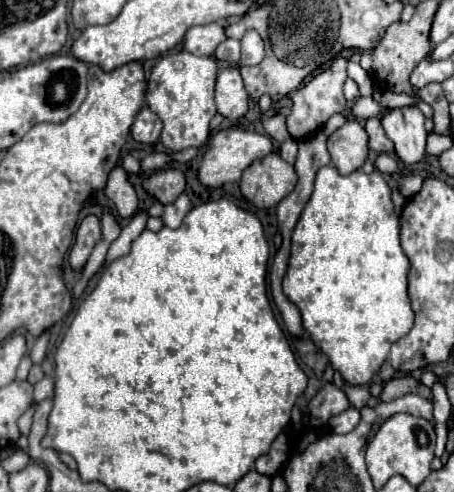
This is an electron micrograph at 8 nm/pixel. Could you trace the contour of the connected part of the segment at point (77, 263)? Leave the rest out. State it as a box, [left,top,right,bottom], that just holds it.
[69,214,101,270]

